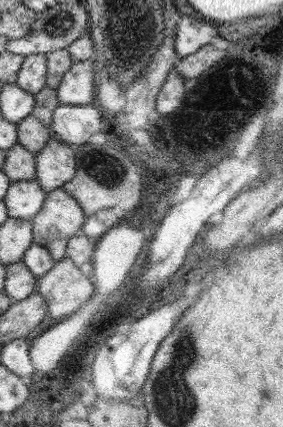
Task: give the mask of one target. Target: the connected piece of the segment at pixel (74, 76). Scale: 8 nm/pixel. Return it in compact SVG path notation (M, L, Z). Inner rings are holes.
M93 59L73 62L58 85L58 100L65 105L94 104L96 74Z

